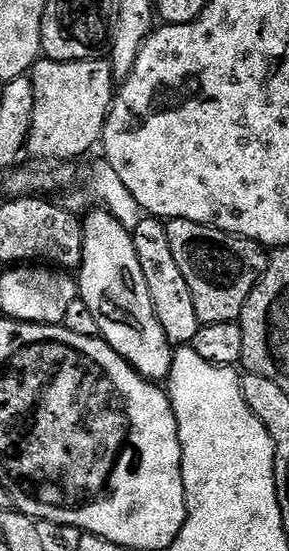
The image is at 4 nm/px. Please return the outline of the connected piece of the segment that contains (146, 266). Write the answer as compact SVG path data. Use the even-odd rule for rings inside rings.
M150 216L140 219L133 226L131 239L137 248L137 260L141 260L141 272L145 272L145 284L149 284L149 296L153 300L157 320L172 347L186 346L193 340L193 336L197 336L201 325L197 308L193 308L193 292L189 292L189 284L185 284L185 276L181 276L181 268L177 268L173 248L169 248L167 222Z

